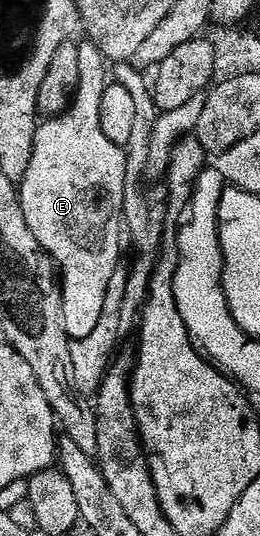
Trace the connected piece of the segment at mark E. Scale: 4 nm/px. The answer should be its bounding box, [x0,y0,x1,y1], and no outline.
[20,41,126,340]

